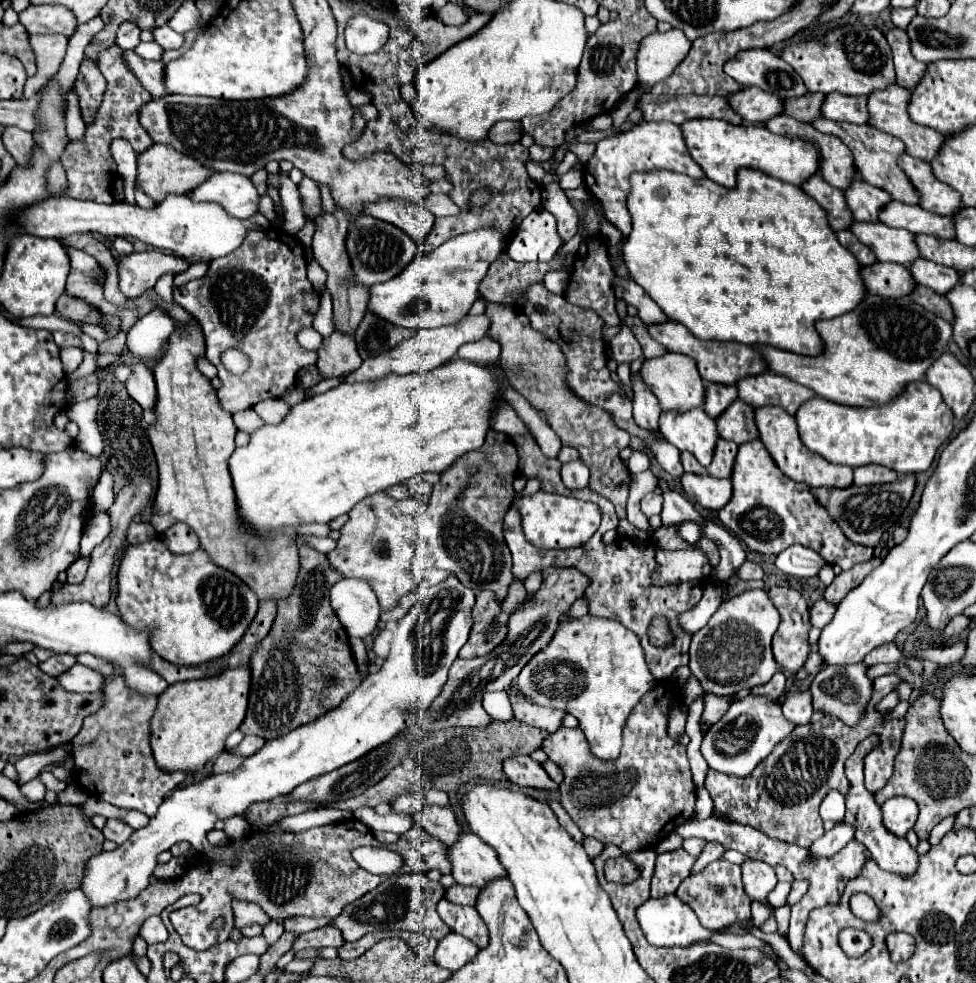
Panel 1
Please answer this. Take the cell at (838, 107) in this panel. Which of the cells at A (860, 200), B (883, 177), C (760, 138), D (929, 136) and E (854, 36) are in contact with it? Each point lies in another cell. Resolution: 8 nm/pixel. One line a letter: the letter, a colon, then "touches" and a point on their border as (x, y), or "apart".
A: apart
B: touches (843, 122)
C: apart
D: touches (867, 109)
E: touches (846, 94)

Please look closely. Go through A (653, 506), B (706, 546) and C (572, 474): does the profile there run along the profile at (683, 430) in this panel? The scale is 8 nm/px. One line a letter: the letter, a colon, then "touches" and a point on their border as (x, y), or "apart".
A: apart
B: apart
C: apart

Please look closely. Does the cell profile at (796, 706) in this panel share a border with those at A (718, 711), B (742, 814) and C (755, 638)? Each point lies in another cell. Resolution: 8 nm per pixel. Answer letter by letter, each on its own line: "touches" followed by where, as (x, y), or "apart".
A: apart
B: touches (802, 724)
C: apart

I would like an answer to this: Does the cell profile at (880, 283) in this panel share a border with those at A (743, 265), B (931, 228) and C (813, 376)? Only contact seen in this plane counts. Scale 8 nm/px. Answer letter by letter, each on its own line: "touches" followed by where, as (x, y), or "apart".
A: touches (862, 281)
B: apart
C: touches (887, 297)

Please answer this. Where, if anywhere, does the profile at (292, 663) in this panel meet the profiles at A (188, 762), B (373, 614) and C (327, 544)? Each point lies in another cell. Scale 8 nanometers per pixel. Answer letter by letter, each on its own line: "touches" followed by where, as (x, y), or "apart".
A: touches (248, 695)
B: touches (334, 611)
C: touches (315, 549)

